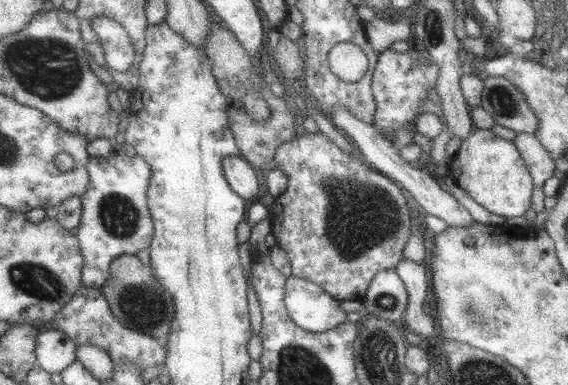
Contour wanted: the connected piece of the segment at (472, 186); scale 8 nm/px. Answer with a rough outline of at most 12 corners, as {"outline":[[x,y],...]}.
{"outline":[[473,128],[447,175],[482,208],[524,216],[533,183],[514,143]]}

